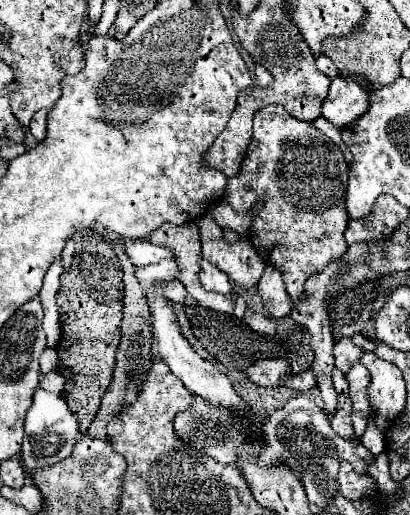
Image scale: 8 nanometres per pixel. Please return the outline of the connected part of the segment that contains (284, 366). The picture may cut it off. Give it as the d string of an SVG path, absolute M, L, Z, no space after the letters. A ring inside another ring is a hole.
M268 358L268 362L254 362L244 374L258 386L280 386L290 374L290 364L284 358Z

